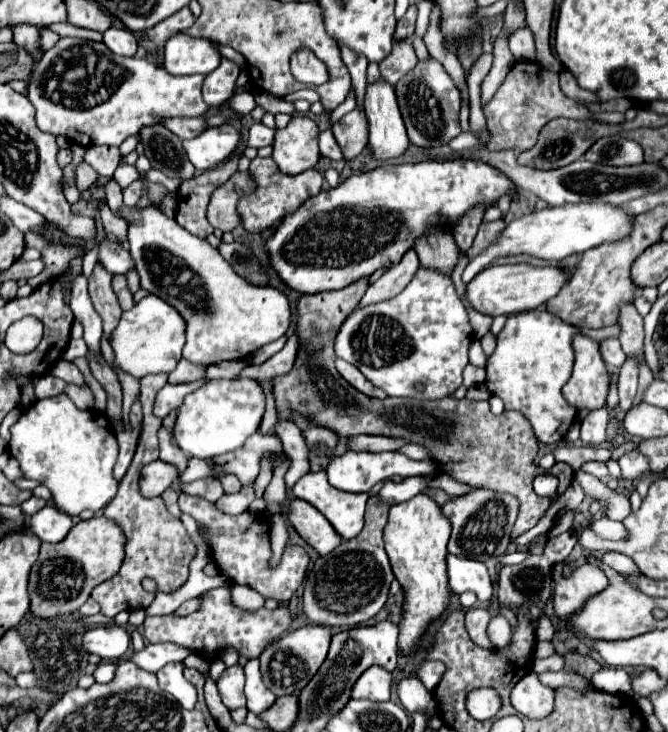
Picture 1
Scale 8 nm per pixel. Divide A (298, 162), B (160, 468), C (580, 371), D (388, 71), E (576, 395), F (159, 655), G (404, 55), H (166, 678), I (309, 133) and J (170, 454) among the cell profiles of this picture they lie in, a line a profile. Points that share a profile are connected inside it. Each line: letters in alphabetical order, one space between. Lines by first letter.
A I
B
C E
D G
F
H
J

